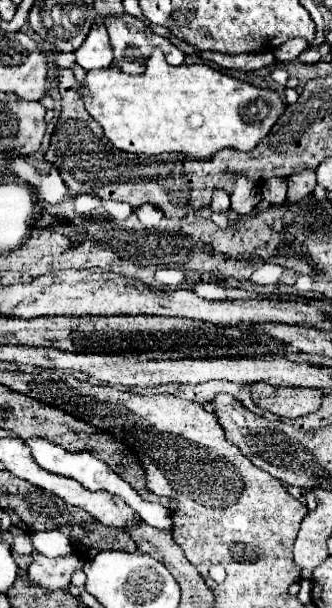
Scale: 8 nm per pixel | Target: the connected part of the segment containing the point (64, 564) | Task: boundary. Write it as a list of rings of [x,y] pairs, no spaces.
[[[34,552],[32,564],[26,572],[34,584],[50,590],[58,590],[58,588],[66,588],[70,584],[72,574],[82,570],[82,566],[84,566],[84,560],[78,552],[58,556],[58,558],[48,558],[40,552]]]

